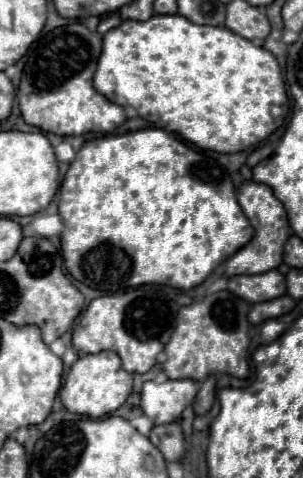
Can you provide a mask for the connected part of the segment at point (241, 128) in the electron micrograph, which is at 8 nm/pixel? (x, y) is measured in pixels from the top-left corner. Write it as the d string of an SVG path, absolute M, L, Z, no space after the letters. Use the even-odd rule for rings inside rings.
M151 16L147 22L125 20L103 36L103 52L93 76L95 90L117 106L133 106L153 126L221 154L243 152L269 138L287 118L287 90L275 56L225 26L199 26L185 16Z

